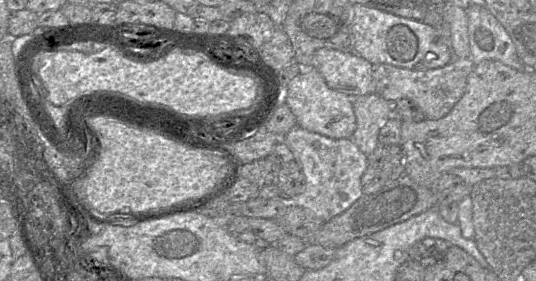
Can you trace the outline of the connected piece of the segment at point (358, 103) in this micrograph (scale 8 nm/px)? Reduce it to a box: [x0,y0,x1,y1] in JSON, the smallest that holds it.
[351,93,393,156]

